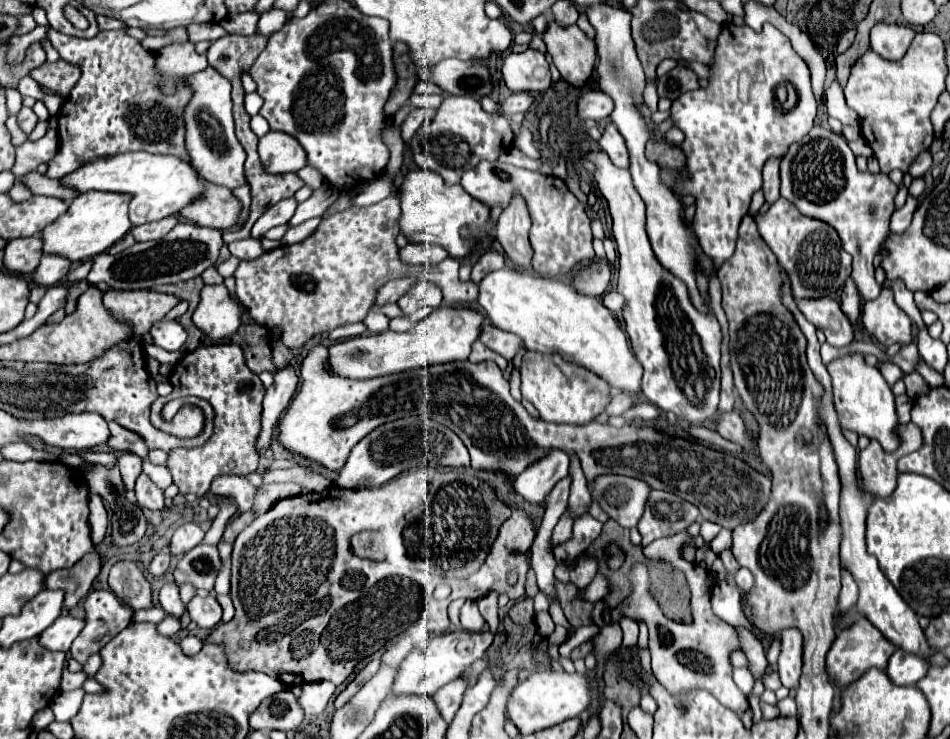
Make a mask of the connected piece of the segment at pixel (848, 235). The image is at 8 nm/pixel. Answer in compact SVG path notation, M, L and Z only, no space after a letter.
M814 124L802 140L790 146L780 164L780 180L784 186L780 188L780 194L802 214L820 218L836 228L842 246L852 256L852 280L856 282L860 296L864 300L878 298L880 284L874 280L872 262L888 236L890 216L896 210L894 196L898 186L882 172L860 172L846 138L820 124Z

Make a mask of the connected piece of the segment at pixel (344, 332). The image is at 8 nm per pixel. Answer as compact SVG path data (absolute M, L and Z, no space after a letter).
M358 322L358 324L344 324L344 326L336 328L336 330L332 330L330 338L332 338L332 342L340 342L340 340L354 338L354 336L362 336L364 332L366 332L366 326L362 322Z

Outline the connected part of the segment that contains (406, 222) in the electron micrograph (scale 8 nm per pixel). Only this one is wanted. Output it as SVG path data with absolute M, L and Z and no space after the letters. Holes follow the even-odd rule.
M432 170L408 172L400 186L398 198L402 206L400 230L408 236L408 240L420 244L440 244L452 258L466 256L476 242L492 236L496 226L494 222L490 222L490 208L486 204L466 194L460 184L446 186L442 178L438 178L438 174ZM462 228L470 230L470 238L460 236Z

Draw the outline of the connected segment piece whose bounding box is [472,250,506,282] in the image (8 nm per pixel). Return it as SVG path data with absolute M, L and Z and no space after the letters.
M488 250L488 252L484 252L484 254L478 258L478 262L472 266L472 280L478 282L484 274L494 272L494 270L500 270L504 264L506 264L506 258L504 258L502 252L498 252L498 250Z

